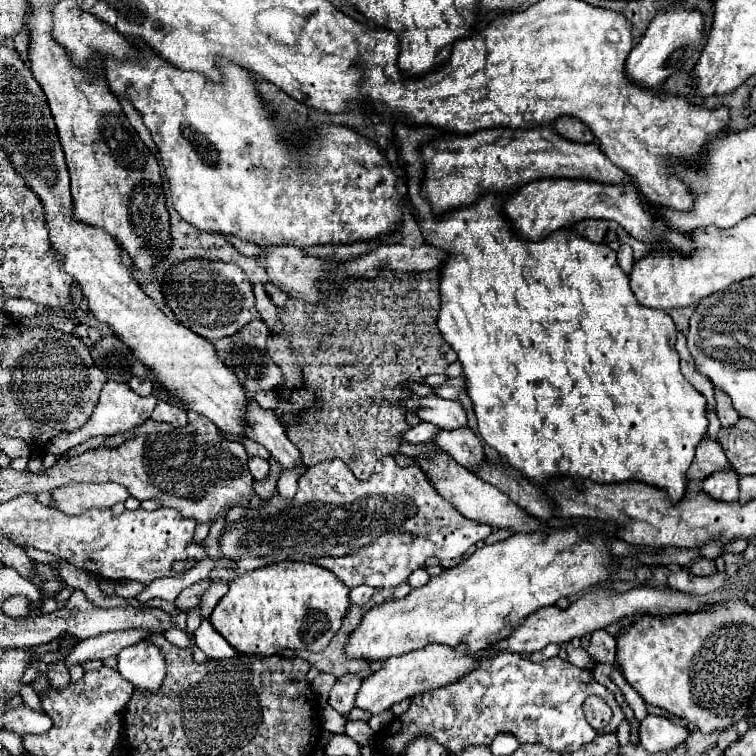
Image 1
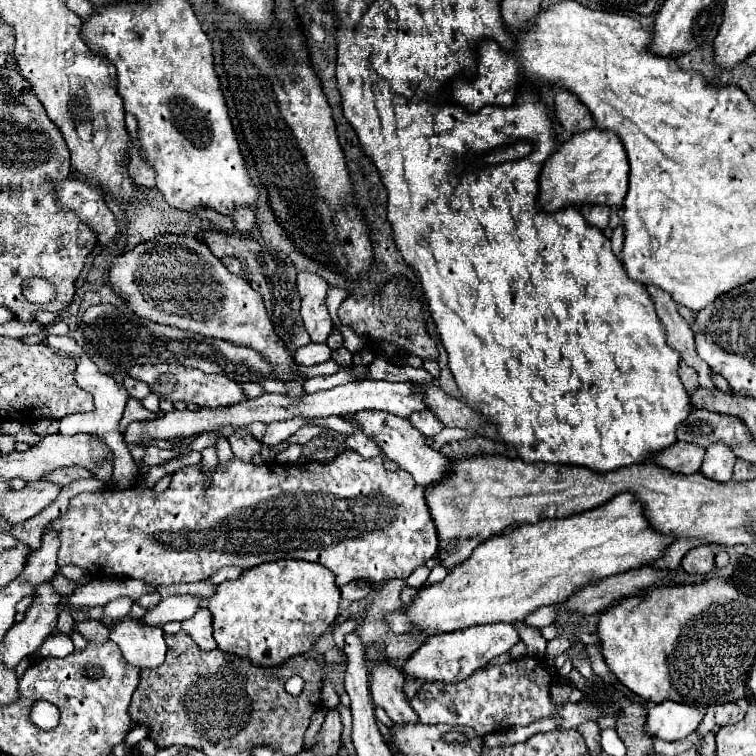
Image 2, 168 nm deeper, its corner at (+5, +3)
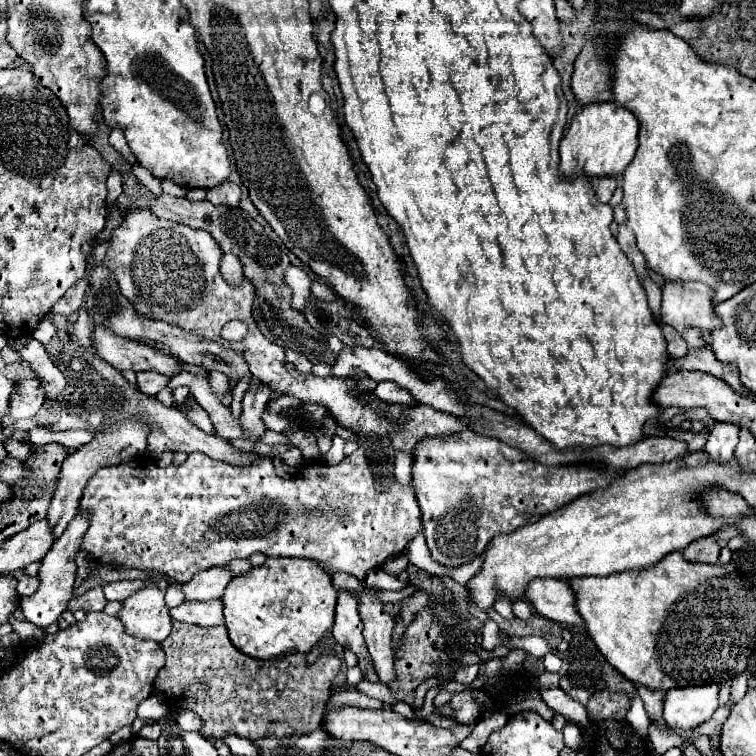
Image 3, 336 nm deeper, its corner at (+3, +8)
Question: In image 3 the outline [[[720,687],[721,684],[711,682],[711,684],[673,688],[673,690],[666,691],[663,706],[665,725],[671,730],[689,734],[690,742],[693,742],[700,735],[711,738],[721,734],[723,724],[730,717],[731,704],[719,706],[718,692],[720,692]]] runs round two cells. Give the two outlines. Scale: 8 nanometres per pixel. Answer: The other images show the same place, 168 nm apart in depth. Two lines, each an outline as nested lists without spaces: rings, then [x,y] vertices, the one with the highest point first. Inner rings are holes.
[[[711,682],[666,691],[663,706],[665,725],[679,733],[690,734],[719,708],[720,687],[721,684]]]
[[[727,703],[724,704],[724,706],[719,706],[710,719],[706,720],[706,722],[703,722],[703,724],[696,727],[694,731],[690,732],[690,742],[693,742],[700,735],[705,735],[706,737],[711,738],[712,736],[721,734],[721,728],[723,728],[726,719],[730,717],[730,712],[731,704]]]

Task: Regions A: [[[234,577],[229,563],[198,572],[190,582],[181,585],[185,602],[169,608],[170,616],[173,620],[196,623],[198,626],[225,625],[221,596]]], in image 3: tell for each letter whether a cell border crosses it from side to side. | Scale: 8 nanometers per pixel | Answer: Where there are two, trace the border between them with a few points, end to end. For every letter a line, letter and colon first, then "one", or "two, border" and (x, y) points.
A: two, border (220, 598), (202, 600), (185, 601)

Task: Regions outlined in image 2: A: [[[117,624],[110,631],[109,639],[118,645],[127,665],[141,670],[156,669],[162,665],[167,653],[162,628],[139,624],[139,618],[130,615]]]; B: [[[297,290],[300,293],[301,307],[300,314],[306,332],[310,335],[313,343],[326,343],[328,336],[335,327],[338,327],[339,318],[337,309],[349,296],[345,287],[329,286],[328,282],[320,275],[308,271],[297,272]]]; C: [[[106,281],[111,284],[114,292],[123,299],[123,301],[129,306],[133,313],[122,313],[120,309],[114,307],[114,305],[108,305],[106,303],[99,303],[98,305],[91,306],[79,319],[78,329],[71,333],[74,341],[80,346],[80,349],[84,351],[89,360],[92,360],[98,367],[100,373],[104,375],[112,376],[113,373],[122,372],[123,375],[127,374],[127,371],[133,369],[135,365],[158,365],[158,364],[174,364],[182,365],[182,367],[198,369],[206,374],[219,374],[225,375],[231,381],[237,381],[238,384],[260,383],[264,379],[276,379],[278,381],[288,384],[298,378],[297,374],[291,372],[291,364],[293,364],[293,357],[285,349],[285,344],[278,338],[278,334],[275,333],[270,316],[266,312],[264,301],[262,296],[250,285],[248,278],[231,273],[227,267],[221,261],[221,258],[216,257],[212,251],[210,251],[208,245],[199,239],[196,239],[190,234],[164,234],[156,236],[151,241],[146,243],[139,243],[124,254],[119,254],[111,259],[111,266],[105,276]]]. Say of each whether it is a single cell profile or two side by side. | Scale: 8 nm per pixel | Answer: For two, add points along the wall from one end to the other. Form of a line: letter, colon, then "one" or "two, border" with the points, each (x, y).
A: one
B: two, border (329, 286), (326, 289), (324, 303), (332, 322), (336, 326)
C: two, border (133, 313), (181, 330), (190, 330), (204, 336), (251, 346), (273, 367), (274, 378)

